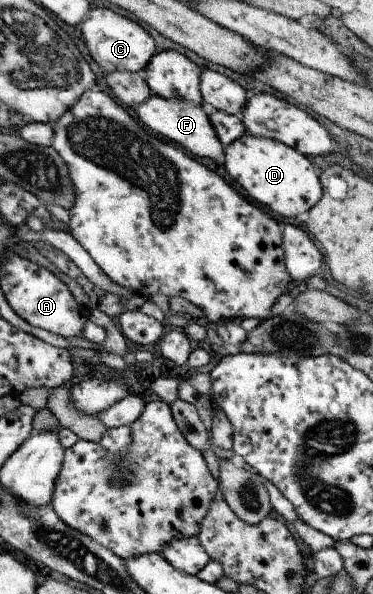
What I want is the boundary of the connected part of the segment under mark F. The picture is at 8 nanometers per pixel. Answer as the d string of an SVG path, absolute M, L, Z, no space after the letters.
M151 95L142 105L135 108L136 118L140 119L150 131L160 135L160 139L166 139L170 143L190 151L196 157L211 157L217 159L225 154L225 147L219 141L214 131L207 109L203 105L194 105L190 101L178 101L177 98L166 99Z

